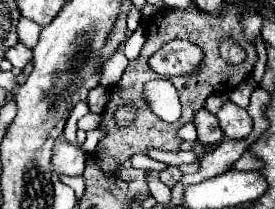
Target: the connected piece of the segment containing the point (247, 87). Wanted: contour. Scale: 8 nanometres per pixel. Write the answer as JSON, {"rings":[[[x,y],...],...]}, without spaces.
{"rings":[[[247,78],[245,82],[241,82],[231,92],[229,92],[229,100],[233,100],[239,107],[247,109],[249,106],[249,98],[253,94],[253,90],[257,90],[259,84],[253,78]]]}

